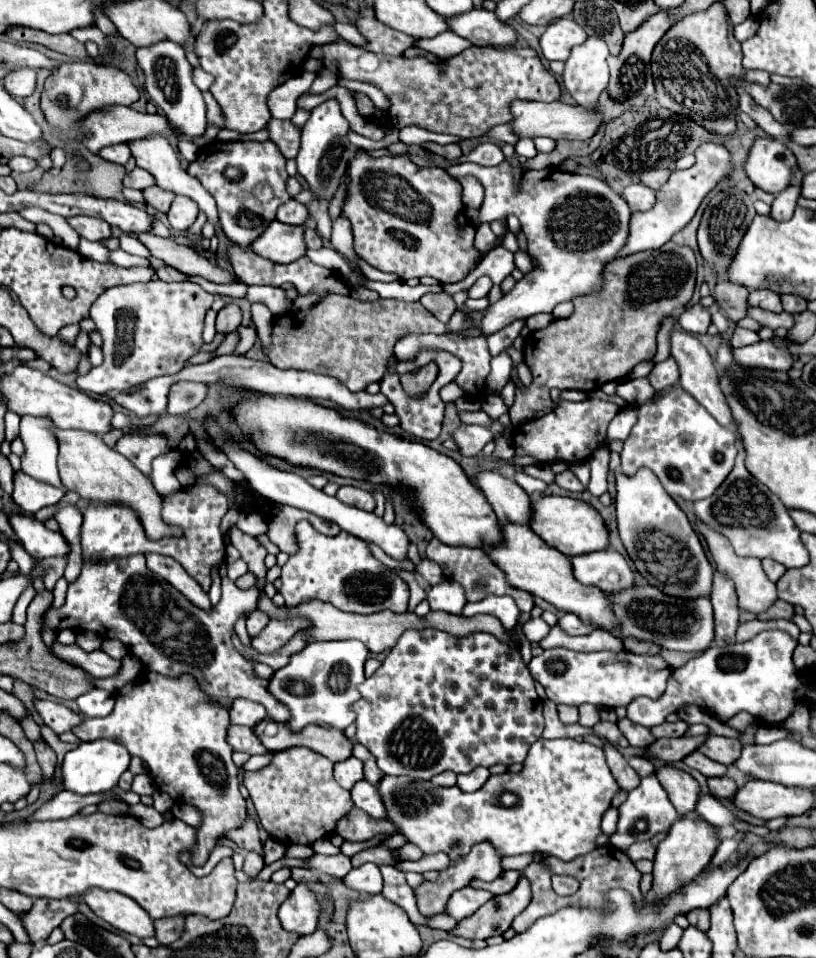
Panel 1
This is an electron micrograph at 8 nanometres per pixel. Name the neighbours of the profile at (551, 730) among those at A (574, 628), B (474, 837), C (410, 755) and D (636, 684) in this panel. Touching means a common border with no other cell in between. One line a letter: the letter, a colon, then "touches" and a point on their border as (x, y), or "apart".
A: apart
B: touches (557, 737)
C: touches (543, 718)
D: touches (552, 701)

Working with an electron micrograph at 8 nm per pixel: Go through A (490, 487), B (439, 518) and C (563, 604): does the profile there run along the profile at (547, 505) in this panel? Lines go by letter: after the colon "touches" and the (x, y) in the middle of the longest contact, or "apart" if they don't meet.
A: touches (532, 512)
B: apart
C: touches (547, 543)

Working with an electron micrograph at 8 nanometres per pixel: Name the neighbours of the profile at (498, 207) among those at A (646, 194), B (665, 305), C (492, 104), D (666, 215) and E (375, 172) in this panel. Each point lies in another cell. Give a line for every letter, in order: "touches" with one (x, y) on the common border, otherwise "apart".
A: touches (627, 202)
B: touches (601, 285)
C: apart
D: touches (628, 234)
E: touches (449, 174)

